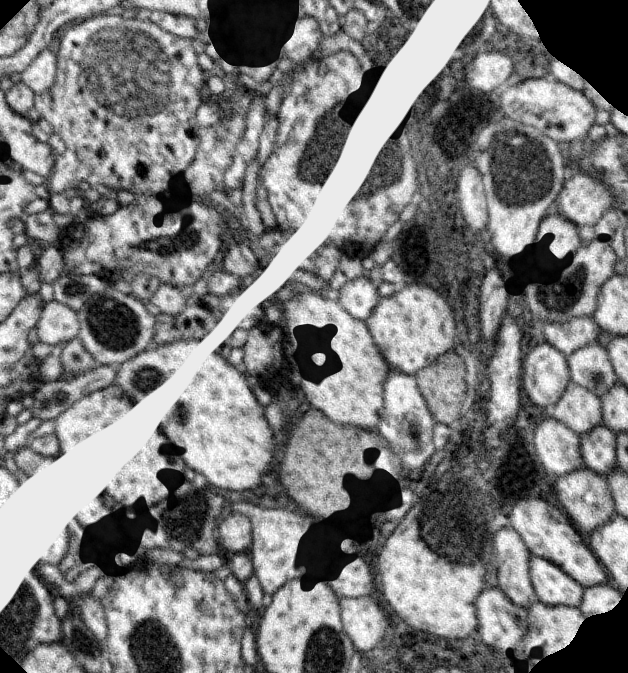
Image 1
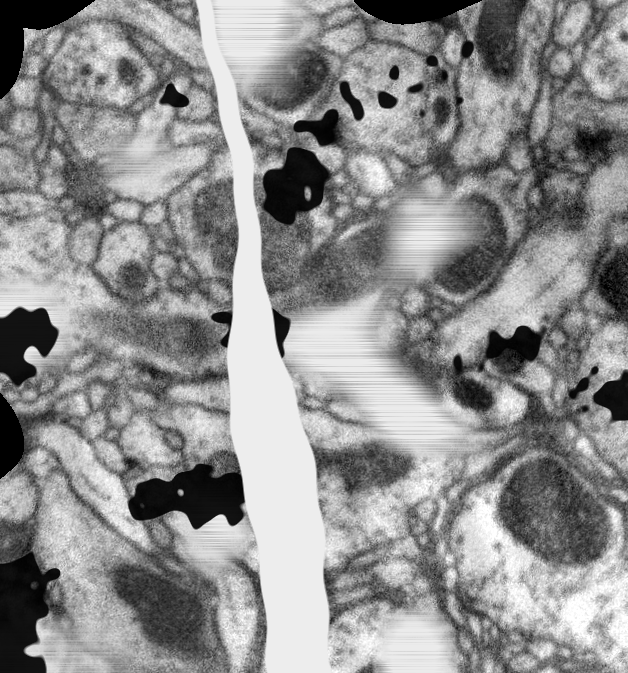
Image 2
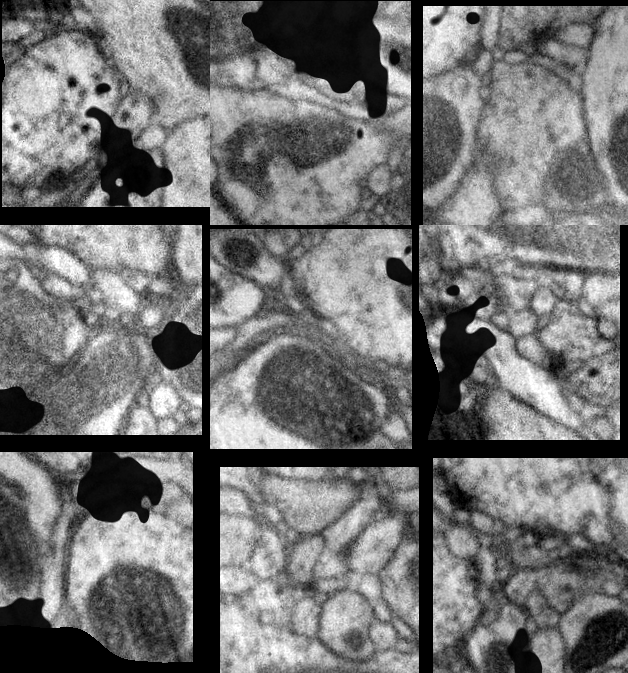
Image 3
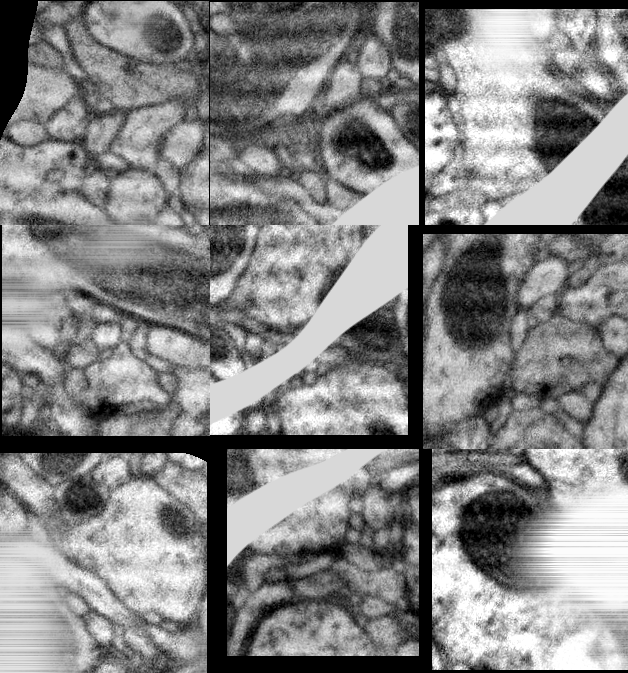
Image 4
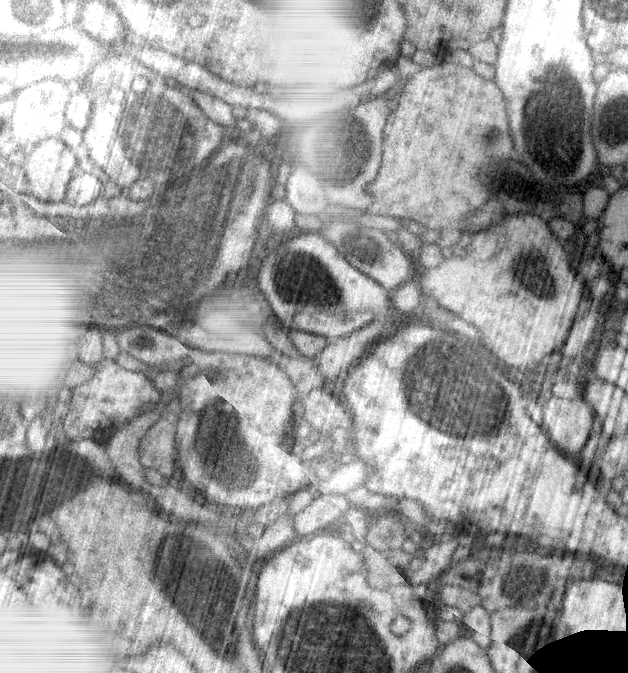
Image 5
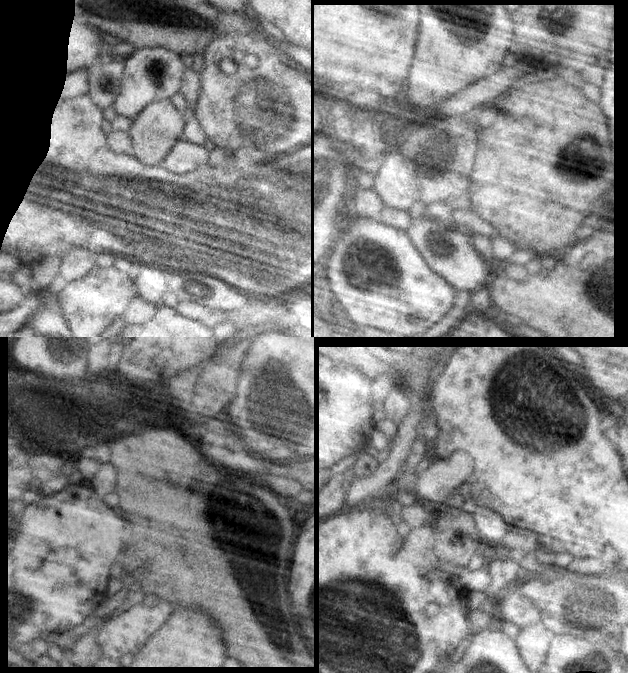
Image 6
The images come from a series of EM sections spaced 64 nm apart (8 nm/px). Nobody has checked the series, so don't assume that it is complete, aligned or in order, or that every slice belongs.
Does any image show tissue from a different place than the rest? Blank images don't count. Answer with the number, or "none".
1

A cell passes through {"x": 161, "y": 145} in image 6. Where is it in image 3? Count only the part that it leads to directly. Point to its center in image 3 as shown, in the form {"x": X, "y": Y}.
{"x": 347, "y": 618}

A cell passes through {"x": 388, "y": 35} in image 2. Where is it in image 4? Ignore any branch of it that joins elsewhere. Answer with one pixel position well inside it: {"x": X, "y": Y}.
{"x": 194, "y": 488}

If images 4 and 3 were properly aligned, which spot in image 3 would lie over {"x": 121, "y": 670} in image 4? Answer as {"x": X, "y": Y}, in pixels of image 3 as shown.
{"x": 109, "y": 339}

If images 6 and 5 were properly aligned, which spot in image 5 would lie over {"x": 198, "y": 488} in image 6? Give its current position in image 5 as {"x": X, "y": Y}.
{"x": 151, "y": 548}

